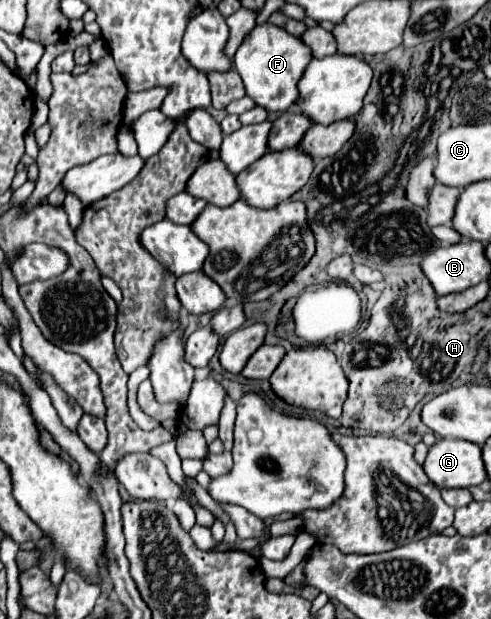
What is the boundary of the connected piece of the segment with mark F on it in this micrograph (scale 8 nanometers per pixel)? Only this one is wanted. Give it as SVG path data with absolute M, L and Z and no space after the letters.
M270 21L256 25L242 41L234 55L234 69L240 73L246 93L268 111L286 111L298 99L298 81L302 79L308 63L312 61L312 49L304 45L300 37L290 35L284 27Z

